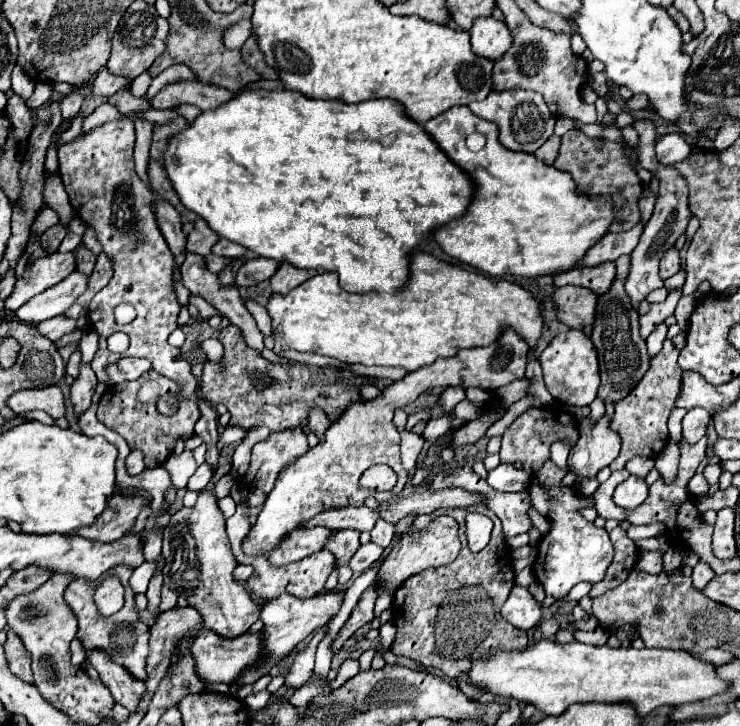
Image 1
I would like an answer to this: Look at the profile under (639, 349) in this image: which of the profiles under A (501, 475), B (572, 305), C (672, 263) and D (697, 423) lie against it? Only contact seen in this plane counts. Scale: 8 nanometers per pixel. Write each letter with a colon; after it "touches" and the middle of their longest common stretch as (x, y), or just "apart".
A: apart
B: touches (595, 310)
C: apart
D: apart

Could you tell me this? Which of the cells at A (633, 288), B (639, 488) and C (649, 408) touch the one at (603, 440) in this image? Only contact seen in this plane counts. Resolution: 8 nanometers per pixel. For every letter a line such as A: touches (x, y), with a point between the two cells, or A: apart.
A: apart
B: apart
C: touches (620, 441)

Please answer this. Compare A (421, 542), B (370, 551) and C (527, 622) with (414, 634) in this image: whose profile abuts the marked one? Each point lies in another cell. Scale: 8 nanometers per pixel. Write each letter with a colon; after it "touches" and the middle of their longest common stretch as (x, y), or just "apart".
A: touches (441, 565)
B: apart
C: touches (504, 618)

